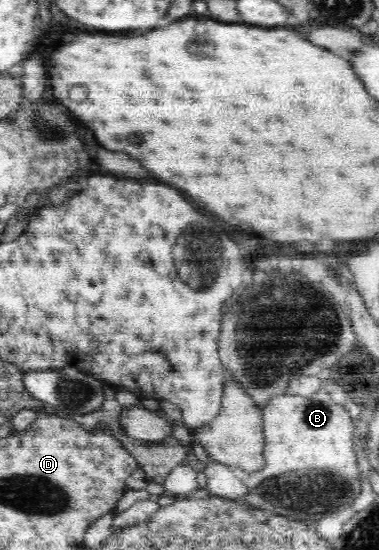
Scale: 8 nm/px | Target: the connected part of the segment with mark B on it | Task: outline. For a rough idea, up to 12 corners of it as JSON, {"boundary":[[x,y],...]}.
{"boundary":[[328,390],[261,408],[245,506],[306,522],[353,504],[355,420]]}

